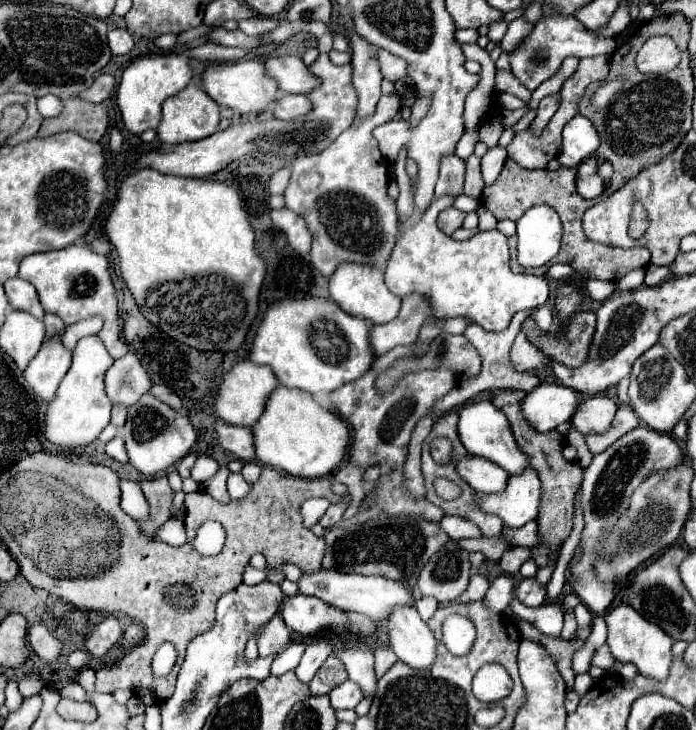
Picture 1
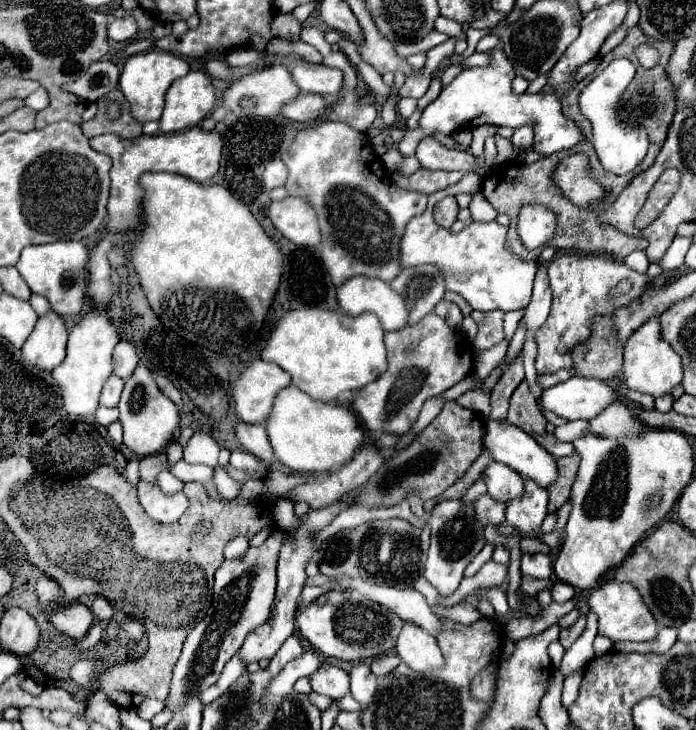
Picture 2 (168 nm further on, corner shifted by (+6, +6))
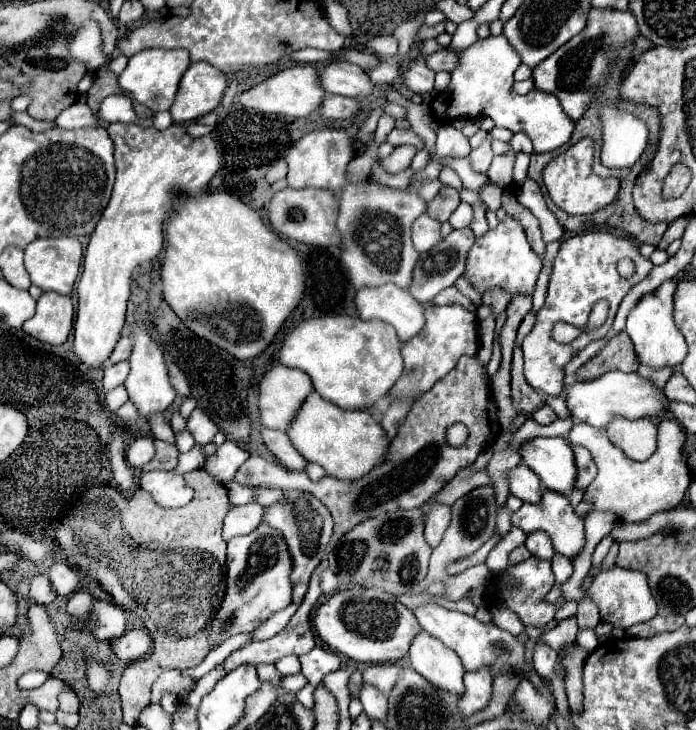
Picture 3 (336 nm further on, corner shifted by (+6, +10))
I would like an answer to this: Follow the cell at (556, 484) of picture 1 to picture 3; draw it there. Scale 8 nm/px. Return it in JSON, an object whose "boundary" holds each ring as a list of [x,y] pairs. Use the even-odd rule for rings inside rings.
{"boundary":[[[514,347],[512,359],[512,403],[520,413],[532,413],[544,405],[544,395],[532,389],[524,377],[524,363],[522,363],[522,349]]]}

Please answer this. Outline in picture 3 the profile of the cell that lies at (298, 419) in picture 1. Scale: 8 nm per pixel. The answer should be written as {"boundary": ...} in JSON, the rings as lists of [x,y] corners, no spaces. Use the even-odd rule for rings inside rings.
{"boundary":[[[312,391],[298,407],[286,435],[300,455],[310,463],[318,463],[332,477],[354,481],[354,477],[364,477],[372,471],[384,453],[388,451],[388,441],[382,427],[372,419],[368,411],[362,409],[340,409],[330,401],[324,401],[316,391]]]}

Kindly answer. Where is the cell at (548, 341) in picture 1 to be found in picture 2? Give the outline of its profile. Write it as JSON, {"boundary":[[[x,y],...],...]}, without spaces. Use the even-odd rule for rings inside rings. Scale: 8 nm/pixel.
{"boundary":[[[598,317],[592,327],[592,339],[578,345],[572,353],[574,369],[580,377],[612,379],[622,373],[624,347],[616,339],[614,321]]]}

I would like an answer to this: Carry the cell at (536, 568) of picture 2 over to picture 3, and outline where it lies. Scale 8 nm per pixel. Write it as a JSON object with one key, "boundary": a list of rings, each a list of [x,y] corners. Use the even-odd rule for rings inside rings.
{"boundary":[[[530,533],[526,539],[526,549],[536,557],[536,559],[552,559],[554,549],[550,543],[550,537],[546,537],[544,533]]]}

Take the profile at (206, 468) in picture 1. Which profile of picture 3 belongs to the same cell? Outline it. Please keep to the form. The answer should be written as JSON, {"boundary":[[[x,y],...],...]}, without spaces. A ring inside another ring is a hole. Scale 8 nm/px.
{"boundary":[[[194,409],[194,413],[188,419],[186,429],[196,439],[196,443],[202,445],[202,447],[208,445],[208,443],[212,443],[214,435],[218,433],[218,427],[214,425],[214,421],[202,409]]]}

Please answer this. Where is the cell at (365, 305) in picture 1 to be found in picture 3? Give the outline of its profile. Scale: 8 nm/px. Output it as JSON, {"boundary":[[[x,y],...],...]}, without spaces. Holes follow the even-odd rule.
{"boundary":[[[392,283],[358,289],[354,303],[360,319],[390,323],[402,341],[414,337],[424,327],[424,307],[406,289]]]}

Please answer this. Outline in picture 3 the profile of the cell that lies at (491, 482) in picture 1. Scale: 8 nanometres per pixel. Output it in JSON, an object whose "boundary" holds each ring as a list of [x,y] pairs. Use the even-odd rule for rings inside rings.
{"boundary":[[[518,465],[508,471],[508,483],[510,483],[510,495],[520,497],[522,501],[528,503],[538,503],[540,501],[540,481],[538,477],[524,465]]]}

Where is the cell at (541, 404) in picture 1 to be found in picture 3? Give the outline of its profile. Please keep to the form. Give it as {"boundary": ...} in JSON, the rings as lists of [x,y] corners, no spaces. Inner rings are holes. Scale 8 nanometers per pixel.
{"boundary":[[[608,371],[596,379],[590,381],[566,381],[564,383],[564,401],[572,417],[578,421],[584,421],[592,427],[604,427],[612,417],[628,417],[628,419],[662,419],[668,415],[668,399],[662,391],[656,391],[656,387],[640,379],[636,373],[620,373],[620,371]]]}

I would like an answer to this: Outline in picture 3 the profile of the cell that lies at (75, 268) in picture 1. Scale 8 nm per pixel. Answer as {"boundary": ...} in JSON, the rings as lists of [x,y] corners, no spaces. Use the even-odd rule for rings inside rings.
{"boundary":[[[76,237],[36,239],[24,249],[24,267],[30,275],[32,285],[40,287],[42,291],[54,291],[60,295],[72,295],[80,261],[82,261],[82,243]]]}

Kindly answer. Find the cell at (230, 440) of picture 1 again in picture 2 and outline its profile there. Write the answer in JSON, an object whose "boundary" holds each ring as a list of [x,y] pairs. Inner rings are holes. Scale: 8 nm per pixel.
{"boundary":[[[238,423],[236,425],[236,437],[246,447],[246,451],[250,451],[252,455],[256,455],[264,463],[276,463],[276,455],[272,453],[272,445],[268,441],[264,425]]]}

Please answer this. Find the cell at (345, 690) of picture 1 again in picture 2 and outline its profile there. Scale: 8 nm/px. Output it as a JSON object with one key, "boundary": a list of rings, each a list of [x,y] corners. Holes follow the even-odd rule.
{"boundary":[[[322,663],[316,669],[316,673],[312,673],[310,685],[312,685],[312,691],[328,695],[330,699],[340,699],[346,693],[350,693],[348,673],[336,665],[332,665],[332,663]]]}

